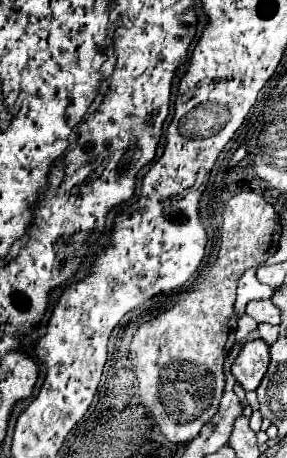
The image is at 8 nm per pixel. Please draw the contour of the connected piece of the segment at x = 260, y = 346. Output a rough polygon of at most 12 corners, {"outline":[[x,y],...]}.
{"outline":[[247,342],[231,366],[245,390],[257,390],[269,366],[269,346]]}

